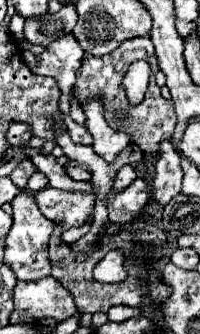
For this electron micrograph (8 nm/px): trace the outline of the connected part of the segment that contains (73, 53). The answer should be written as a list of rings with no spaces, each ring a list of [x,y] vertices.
[[[69,33],[57,41],[53,41],[41,57],[35,57],[31,51],[23,51],[25,63],[31,67],[31,71],[39,75],[49,75],[59,83],[61,97],[59,97],[59,109],[61,113],[71,111],[71,89],[75,85],[75,75],[81,67],[85,51],[81,49],[79,41]]]

